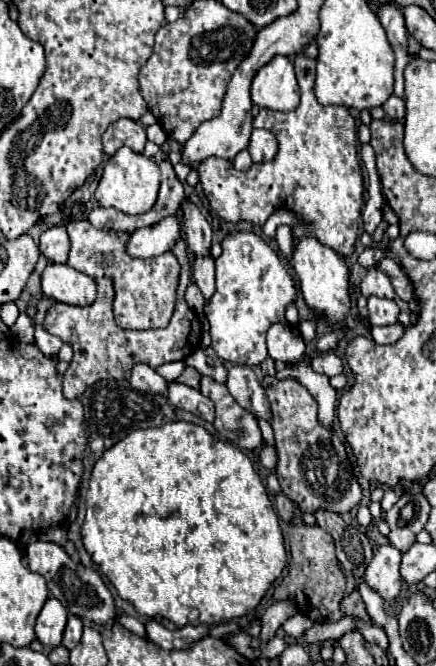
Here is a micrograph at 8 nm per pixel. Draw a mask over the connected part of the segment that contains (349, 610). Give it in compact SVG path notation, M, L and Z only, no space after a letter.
M357 588L341 600L341 612L343 612L343 616L351 616L351 618L357 618L357 620L369 622L367 608L365 608L365 604L363 604L361 594L359 594Z

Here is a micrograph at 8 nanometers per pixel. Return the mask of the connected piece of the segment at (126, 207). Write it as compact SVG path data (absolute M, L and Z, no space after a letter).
M123 146L105 164L103 176L95 190L95 198L105 208L115 208L123 214L143 214L153 208L157 200L159 184L161 184L159 166L151 158L145 158L143 154L137 154L131 148Z

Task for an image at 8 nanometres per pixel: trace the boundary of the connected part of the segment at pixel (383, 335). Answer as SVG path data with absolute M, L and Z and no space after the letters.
M393 324L393 326L373 326L371 328L371 338L375 344L393 344L403 336L403 326Z

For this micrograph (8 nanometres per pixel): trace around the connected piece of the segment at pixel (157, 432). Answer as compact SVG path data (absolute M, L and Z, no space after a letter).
M167 422L165 426L159 426L159 428L133 430L115 446L111 446L111 450L105 450L103 456L95 462L89 478L89 490L87 490L85 502L87 502L87 516L81 526L81 534L83 534L85 550L91 554L93 562L111 580L119 596L131 602L139 614L149 618L155 618L155 616L169 618L177 628L183 628L187 624L211 626L211 624L221 624L221 622L229 622L233 618L245 616L261 602L261 598L265 596L273 580L281 576L287 564L287 552L283 544L279 516L273 510L269 494L261 478L255 474L251 460L231 442L211 436L203 426L195 426L189 422Z

